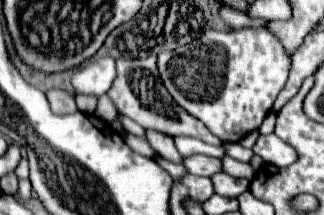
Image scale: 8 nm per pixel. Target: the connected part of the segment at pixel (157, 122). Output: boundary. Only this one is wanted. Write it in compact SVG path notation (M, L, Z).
M149 56L149 58L141 58L141 60L119 58L117 60L117 78L113 82L113 88L107 92L107 96L113 100L119 114L129 116L137 124L141 124L145 130L157 130L157 132L163 132L173 138L175 136L193 136L193 138L199 138L213 146L221 144L221 140L217 140L217 136L213 136L209 132L209 128L205 128L205 124L201 124L201 120L185 114L185 110L181 106L177 106L175 100L169 96L167 88L161 84L161 76L157 72L157 56Z

